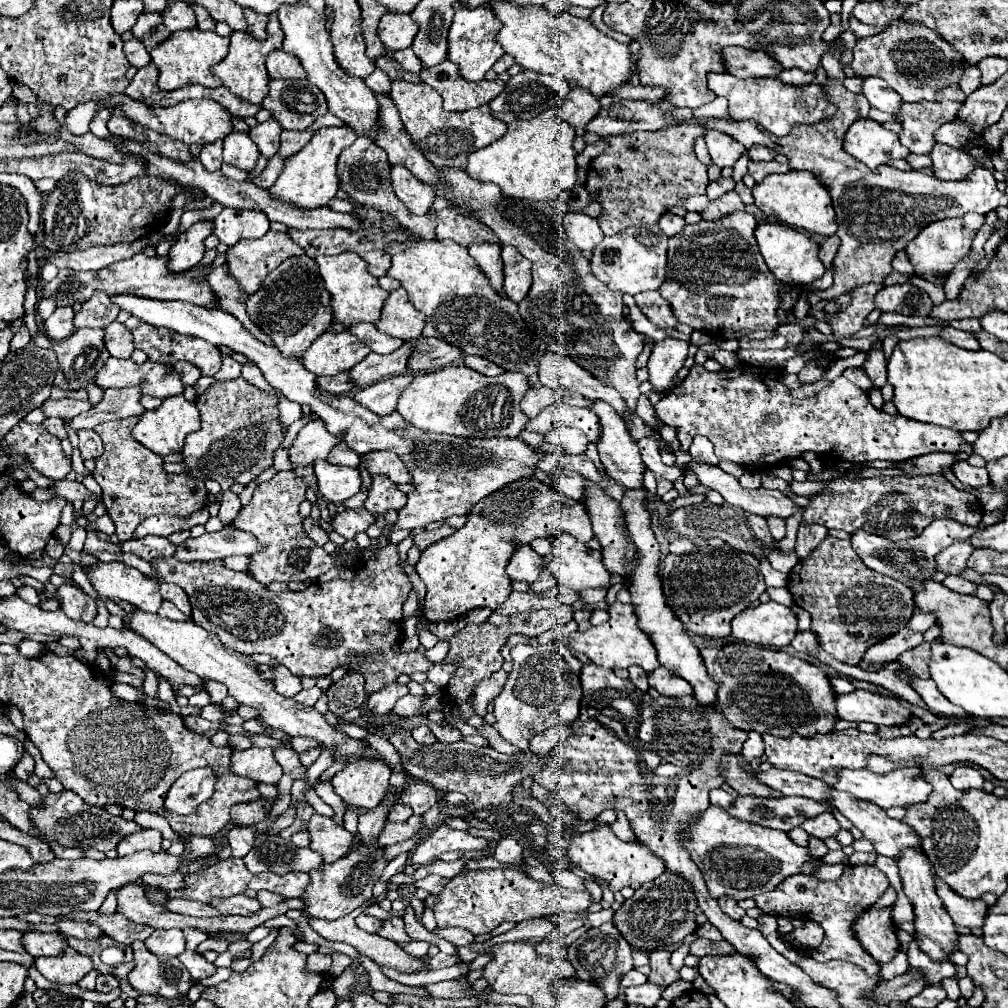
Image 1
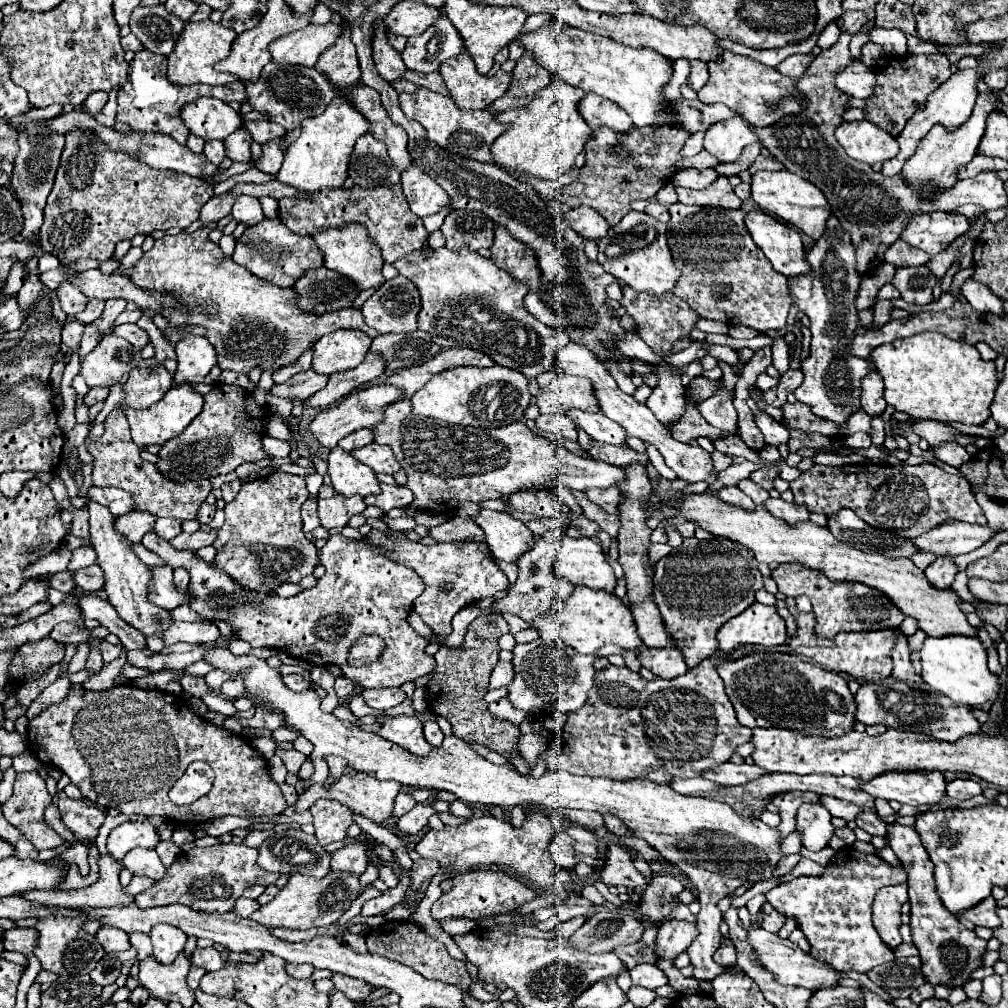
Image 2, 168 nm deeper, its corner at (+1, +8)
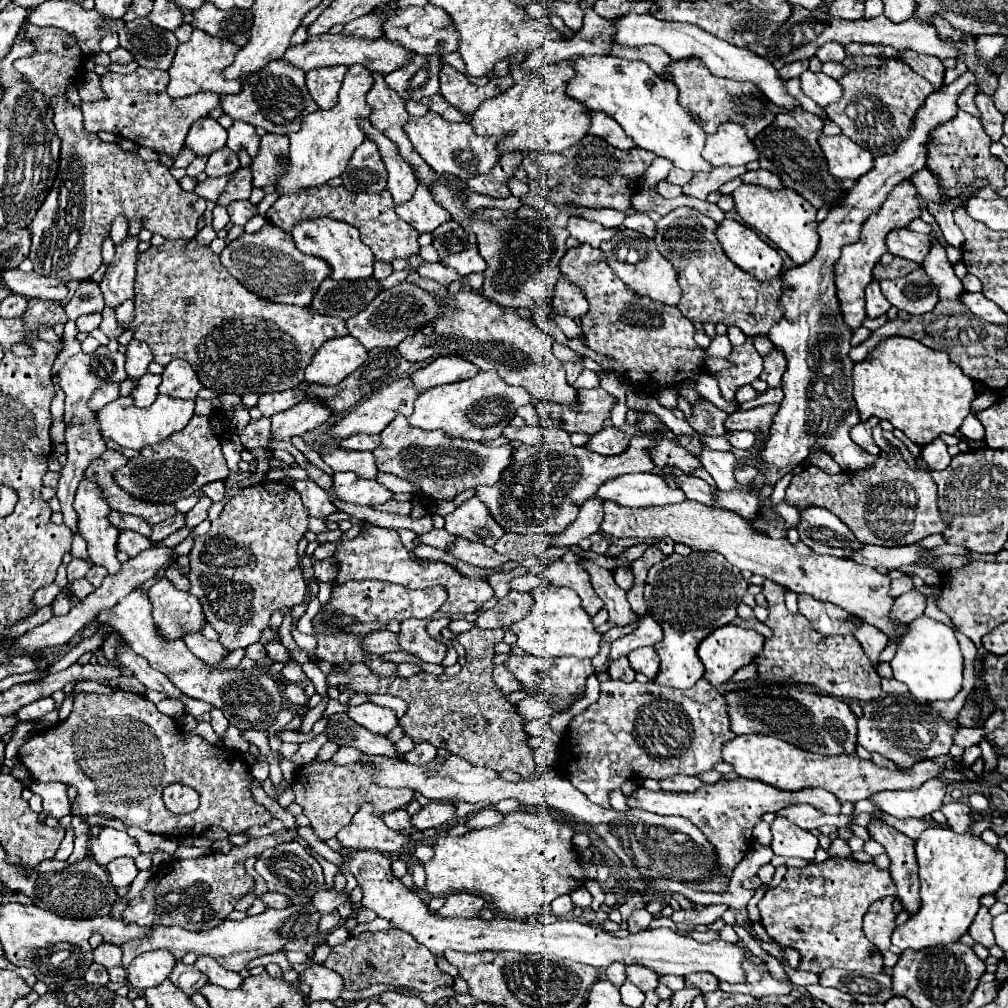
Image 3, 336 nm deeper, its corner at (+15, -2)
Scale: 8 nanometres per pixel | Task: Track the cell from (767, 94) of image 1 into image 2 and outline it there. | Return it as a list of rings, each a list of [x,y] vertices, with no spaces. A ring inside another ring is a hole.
[[[725,52],[721,64],[709,64],[709,82],[699,90],[699,100],[707,104],[723,102],[741,114],[753,126],[771,126],[787,114],[799,114],[807,106],[805,96],[797,92],[797,78],[783,76],[775,68],[759,64],[747,56]]]

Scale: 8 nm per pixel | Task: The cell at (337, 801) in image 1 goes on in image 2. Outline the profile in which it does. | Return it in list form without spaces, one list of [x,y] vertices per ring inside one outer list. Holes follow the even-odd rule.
[[[325,756],[329,768],[329,777],[340,778],[348,763],[344,758],[338,756]]]

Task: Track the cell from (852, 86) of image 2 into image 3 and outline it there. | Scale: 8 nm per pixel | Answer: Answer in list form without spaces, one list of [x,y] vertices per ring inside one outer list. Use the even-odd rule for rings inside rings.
[[[807,70],[801,74],[801,90],[805,96],[809,96],[813,102],[817,102],[821,108],[837,102],[841,98],[841,84],[825,74],[815,74]]]

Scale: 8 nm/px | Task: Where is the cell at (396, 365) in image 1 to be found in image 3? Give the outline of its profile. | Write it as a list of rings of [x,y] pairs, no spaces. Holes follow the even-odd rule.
[[[299,402],[297,406],[275,414],[271,418],[271,438],[273,440],[291,440],[293,436],[303,436],[305,432],[319,428],[329,420],[329,410],[321,408],[319,402]]]

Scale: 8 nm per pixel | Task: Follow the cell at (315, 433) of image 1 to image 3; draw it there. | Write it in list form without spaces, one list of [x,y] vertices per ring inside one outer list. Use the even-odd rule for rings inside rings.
[[[409,376],[401,378],[401,380],[395,380],[391,382],[389,386],[381,388],[379,392],[375,392],[369,400],[361,402],[359,406],[355,406],[347,416],[343,416],[343,420],[339,420],[333,428],[331,428],[331,436],[333,438],[347,438],[355,432],[365,432],[365,434],[381,434],[387,424],[397,416],[397,414],[403,414],[403,416],[411,416],[413,414],[413,404],[419,396],[419,390],[415,390],[413,382]]]

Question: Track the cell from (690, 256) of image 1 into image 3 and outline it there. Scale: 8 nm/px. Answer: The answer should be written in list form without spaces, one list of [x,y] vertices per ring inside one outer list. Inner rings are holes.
[[[677,208],[663,216],[657,222],[655,244],[661,254],[665,254],[673,268],[679,272],[679,286],[683,290],[681,302],[677,308],[691,322],[723,322],[725,326],[739,326],[745,336],[753,338],[757,334],[767,334],[771,326],[781,320],[779,298],[781,298],[781,278],[773,280],[757,280],[743,270],[737,270],[725,252],[721,252],[721,244],[715,236],[717,222],[707,218],[695,208]]]

